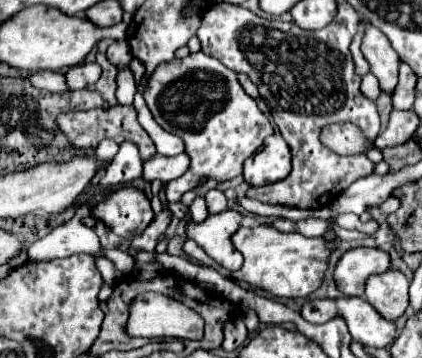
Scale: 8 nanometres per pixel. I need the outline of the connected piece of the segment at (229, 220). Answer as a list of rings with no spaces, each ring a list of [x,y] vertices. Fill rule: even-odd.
[[[235,209],[221,211],[217,215],[209,215],[203,223],[189,221],[187,237],[197,241],[211,259],[215,259],[221,267],[229,271],[237,271],[243,263],[243,255],[235,251],[231,243],[231,235],[239,229],[241,215]]]

